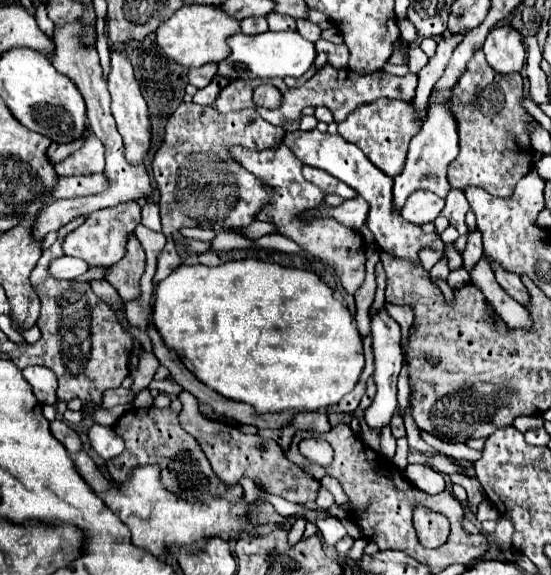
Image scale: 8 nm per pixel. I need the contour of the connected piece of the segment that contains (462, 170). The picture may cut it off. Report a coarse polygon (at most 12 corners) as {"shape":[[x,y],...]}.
{"shape":[[476,51],[450,185],[512,195],[532,165],[520,73]]}

